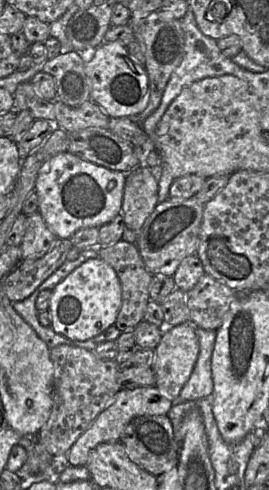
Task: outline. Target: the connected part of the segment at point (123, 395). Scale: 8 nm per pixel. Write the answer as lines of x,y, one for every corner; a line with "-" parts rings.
155,386
120,390
114,400
98,415
90,427
77,439
69,449
67,456
70,465
85,466
91,451
101,443
120,441
128,424
137,416
167,415
174,402
167,398

